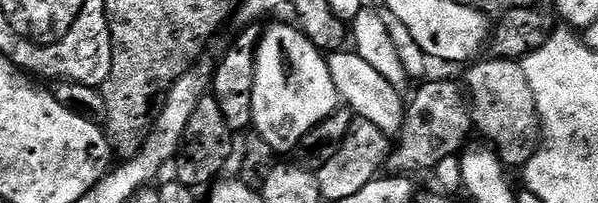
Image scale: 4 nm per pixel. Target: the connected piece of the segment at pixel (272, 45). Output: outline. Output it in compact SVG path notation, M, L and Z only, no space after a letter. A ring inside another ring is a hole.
M291 25L264 28L259 39L259 50L255 52L253 129L276 151L294 150L308 131L320 125L341 105L341 90L333 83L326 60L311 61L313 46L310 39L297 35L296 26Z

